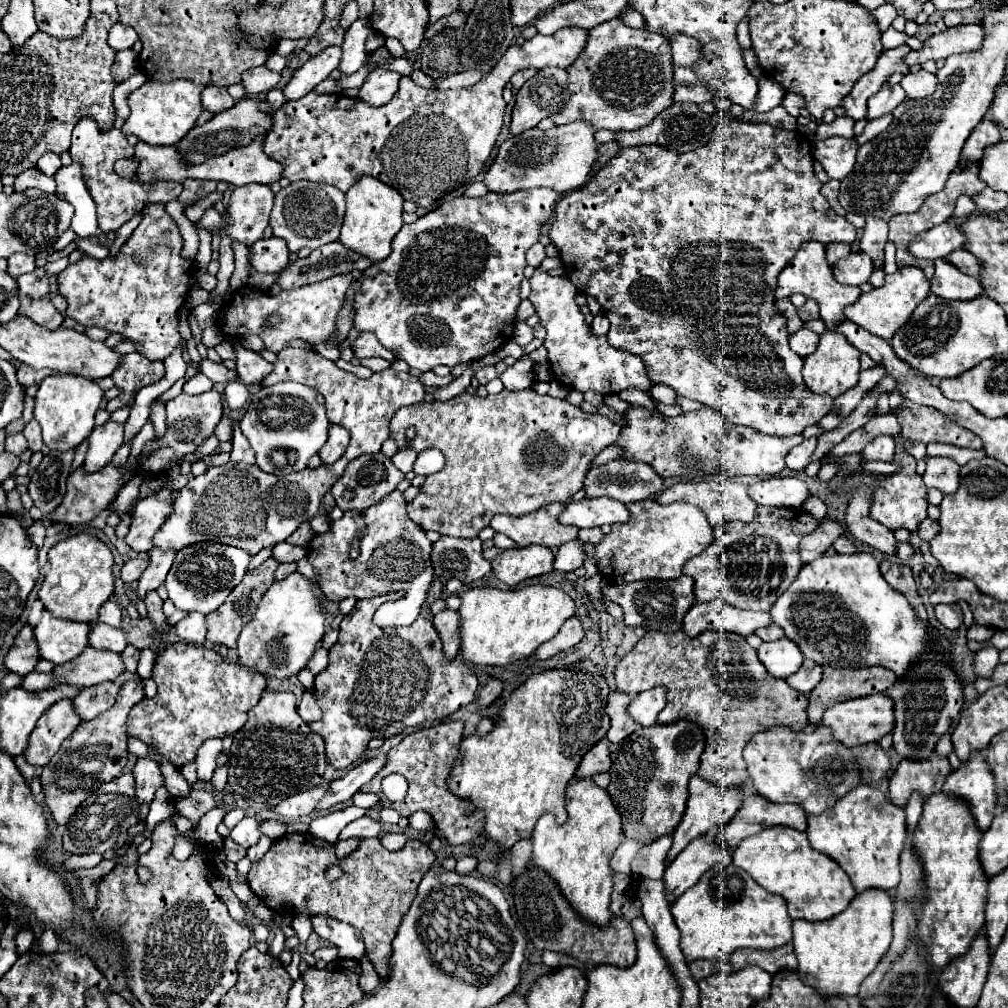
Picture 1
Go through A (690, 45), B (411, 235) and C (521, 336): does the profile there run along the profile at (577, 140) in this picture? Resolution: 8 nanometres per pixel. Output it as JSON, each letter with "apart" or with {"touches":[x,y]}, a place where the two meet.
{"A":"apart","B":{"touches":[526,189]},"C":"apart"}

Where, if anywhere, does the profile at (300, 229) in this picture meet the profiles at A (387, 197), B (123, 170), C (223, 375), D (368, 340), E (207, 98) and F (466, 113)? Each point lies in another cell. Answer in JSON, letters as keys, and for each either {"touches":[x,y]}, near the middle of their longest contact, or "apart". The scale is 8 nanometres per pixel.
{"A":{"touches":[343,215]},"B":"apart","C":"apart","D":"apart","E":"apart","F":{"touches":[320,182]}}

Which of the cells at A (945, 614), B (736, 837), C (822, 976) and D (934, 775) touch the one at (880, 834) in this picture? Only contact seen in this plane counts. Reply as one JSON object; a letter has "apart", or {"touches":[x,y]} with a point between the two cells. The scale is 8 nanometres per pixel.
{"A":"apart","B":{"touches":[806,822]},"C":{"touches":[873,887]},"D":{"touches":[894,803]}}

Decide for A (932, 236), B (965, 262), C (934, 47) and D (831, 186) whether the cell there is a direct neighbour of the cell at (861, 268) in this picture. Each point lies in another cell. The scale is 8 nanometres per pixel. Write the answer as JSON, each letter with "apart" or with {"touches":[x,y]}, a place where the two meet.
{"A":"apart","B":"apart","C":"apart","D":"apart"}

